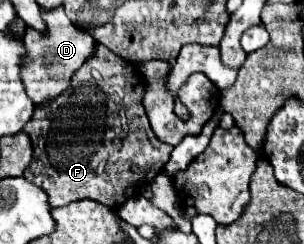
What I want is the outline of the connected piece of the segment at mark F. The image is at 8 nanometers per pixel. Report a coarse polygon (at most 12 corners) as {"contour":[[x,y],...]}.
{"contour":[[96,45],[72,89],[34,109],[22,177],[52,209],[120,207],[172,145],[144,79]]}

